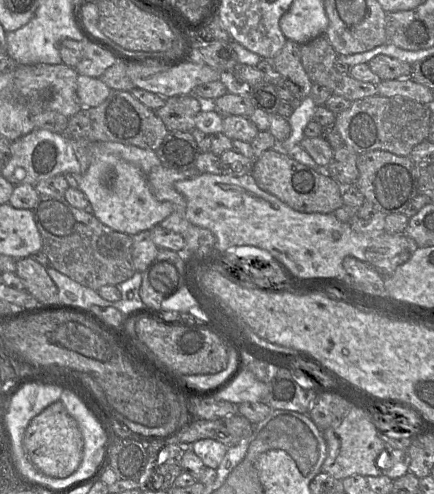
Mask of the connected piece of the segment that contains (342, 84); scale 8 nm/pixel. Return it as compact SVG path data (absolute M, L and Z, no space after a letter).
M325 35L300 45L300 57L311 82L328 88L334 95L353 102L378 94L377 83L356 80L336 69L338 54Z

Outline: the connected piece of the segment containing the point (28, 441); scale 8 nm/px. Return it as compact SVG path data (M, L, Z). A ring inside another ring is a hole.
M60 400L35 416L23 437L23 448L29 461L39 472L53 478L66 478L78 469L83 458L83 447L83 437L78 424Z

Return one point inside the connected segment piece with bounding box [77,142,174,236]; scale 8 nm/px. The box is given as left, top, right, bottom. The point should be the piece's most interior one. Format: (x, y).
(120, 197)

